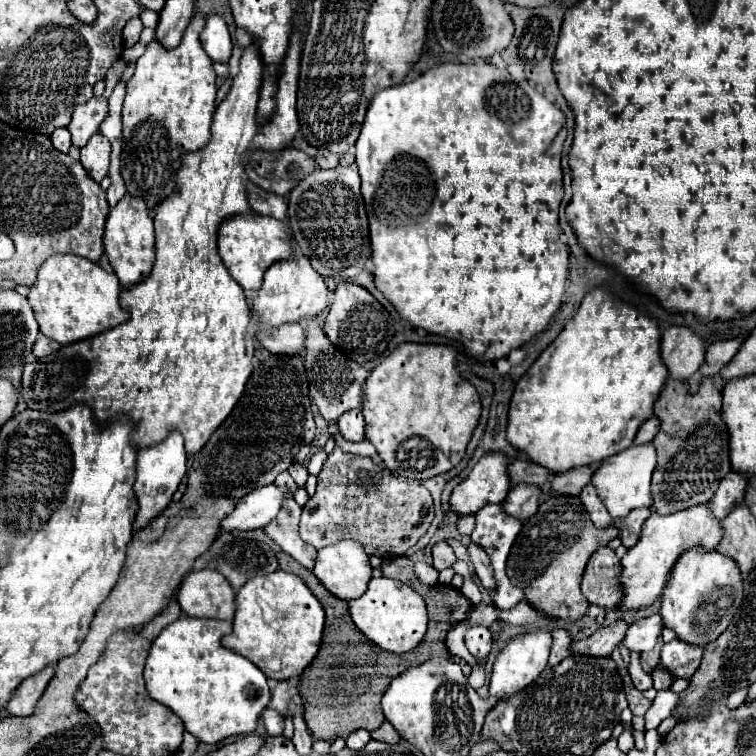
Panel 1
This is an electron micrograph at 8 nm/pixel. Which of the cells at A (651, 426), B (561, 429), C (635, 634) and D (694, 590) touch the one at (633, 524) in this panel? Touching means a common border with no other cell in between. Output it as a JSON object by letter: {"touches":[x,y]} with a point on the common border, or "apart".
{"A":"apart","B":"apart","C":"apart","D":"apart"}

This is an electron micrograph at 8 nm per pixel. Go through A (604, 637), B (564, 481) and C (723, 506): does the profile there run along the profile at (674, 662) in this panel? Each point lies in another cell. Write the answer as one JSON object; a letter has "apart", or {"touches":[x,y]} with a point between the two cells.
{"A":"apart","B":"apart","C":"apart"}

